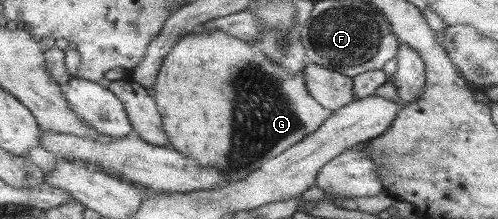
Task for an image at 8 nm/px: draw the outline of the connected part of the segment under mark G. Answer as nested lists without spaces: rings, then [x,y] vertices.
[[[220,29],[193,31],[179,38],[164,57],[153,88],[169,147],[202,167],[220,170],[229,183],[246,179],[270,158],[276,158],[290,146],[312,135],[333,113],[312,98],[305,85],[303,71],[289,73],[251,43]]]

